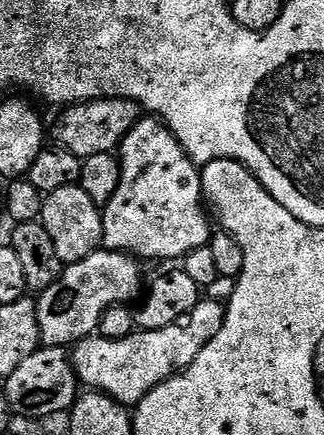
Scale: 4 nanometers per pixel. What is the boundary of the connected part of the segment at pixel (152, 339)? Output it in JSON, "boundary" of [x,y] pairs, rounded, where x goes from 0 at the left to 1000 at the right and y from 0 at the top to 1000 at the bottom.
{"boundary":[[[620,685],[562,740],[497,759],[420,759],[401,772],[358,782],[284,768],[228,793],[231,862],[247,885],[272,894],[343,910],[373,931],[426,933],[488,883],[546,855],[571,853],[596,834],[608,814],[620,814],[620,805],[645,795],[670,768],[682,768],[698,729],[698,706],[679,692]]]}

